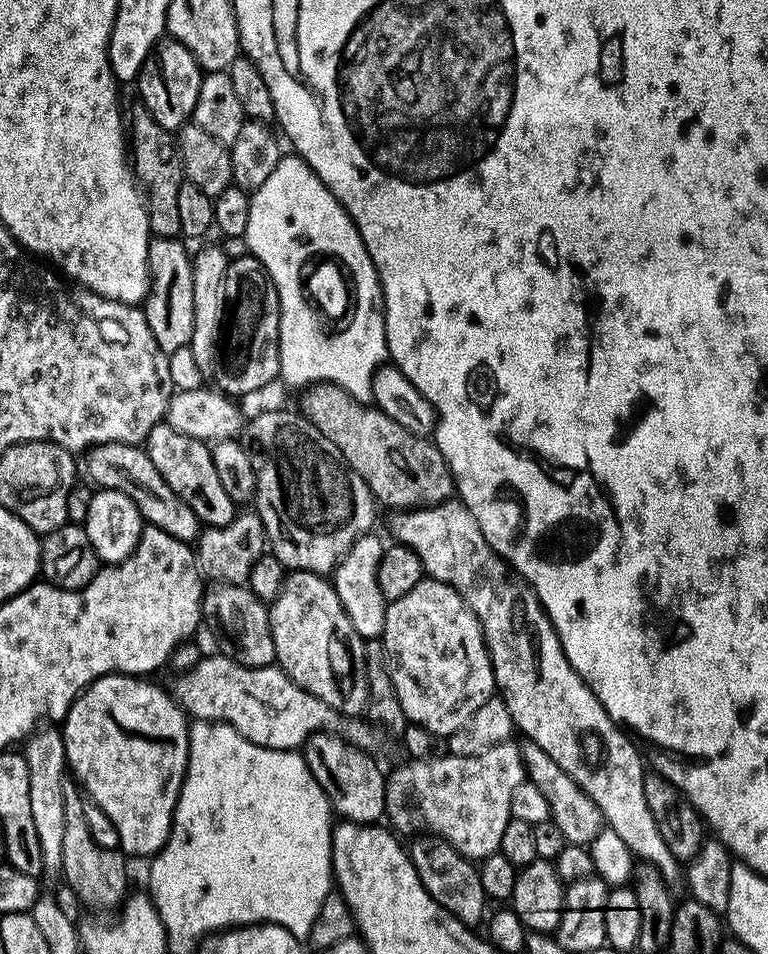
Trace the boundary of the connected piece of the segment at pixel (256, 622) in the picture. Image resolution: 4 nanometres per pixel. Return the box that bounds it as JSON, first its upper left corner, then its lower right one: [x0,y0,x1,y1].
[202,583,276,668]

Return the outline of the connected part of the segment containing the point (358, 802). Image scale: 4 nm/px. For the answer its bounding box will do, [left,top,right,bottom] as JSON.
[302,732,386,824]

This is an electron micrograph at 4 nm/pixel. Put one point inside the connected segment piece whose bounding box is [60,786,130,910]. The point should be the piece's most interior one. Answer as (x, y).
(98, 876)

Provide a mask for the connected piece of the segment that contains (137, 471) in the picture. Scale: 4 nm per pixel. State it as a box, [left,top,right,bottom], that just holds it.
[87,444,202,542]

